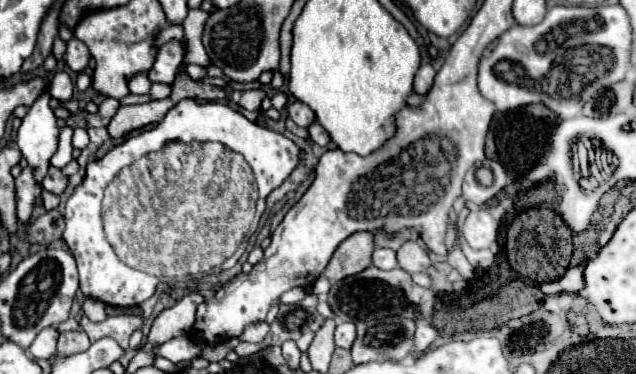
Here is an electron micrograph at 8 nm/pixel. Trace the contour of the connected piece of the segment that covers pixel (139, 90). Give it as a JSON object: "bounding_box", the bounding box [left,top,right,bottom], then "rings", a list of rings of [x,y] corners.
{"bounding_box":[128,73,152,95],"rings":[[[136,73],[128,79],[128,89],[130,93],[134,95],[144,95],[144,93],[150,93],[150,87],[152,87],[152,81],[148,79],[148,73]]]}

